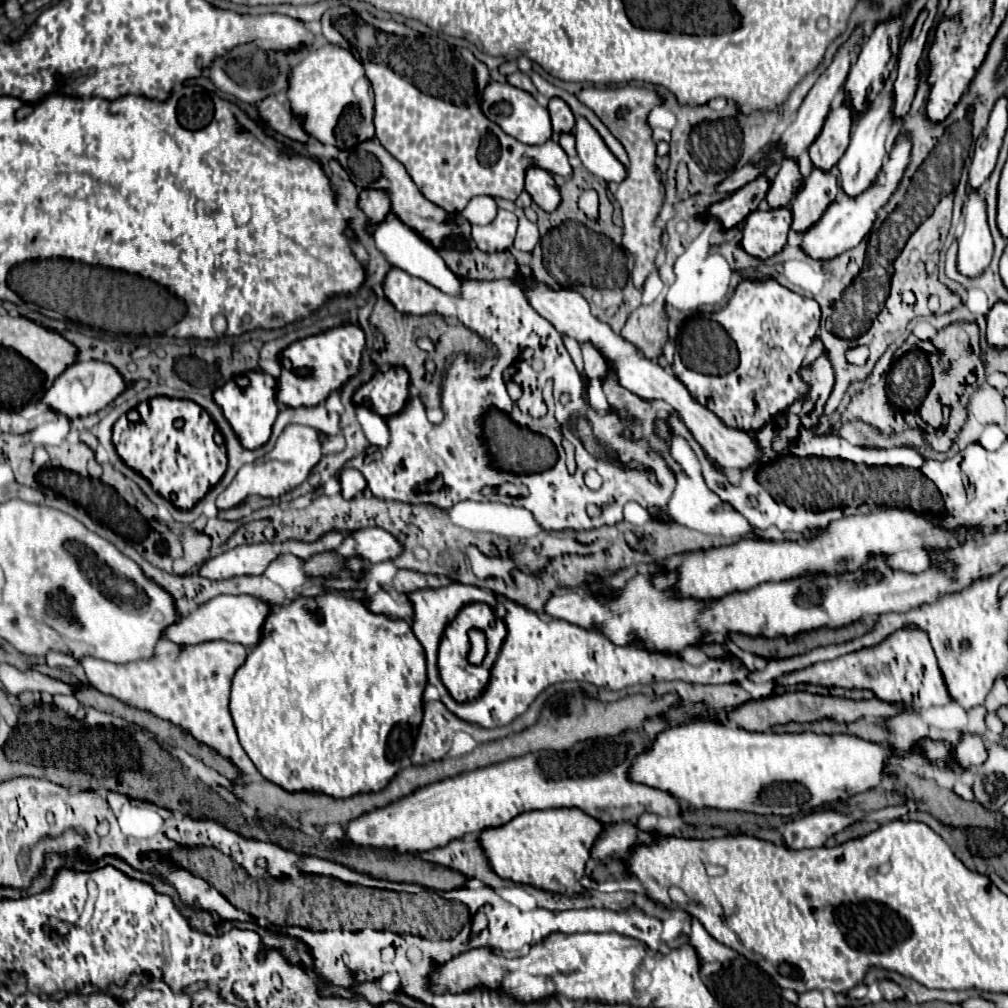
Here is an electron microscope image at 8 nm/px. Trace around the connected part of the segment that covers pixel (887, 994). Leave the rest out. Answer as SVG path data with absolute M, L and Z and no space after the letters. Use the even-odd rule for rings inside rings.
M889 978L881 980L881 982L879 982L879 988L881 988L885 1000L897 1000L897 998L903 998L903 990L901 990L901 986L895 984L895 982L889 980Z

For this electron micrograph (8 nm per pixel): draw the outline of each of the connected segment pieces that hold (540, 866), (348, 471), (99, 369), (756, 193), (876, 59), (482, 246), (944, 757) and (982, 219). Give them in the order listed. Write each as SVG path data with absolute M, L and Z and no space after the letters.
M557 808L549 812L525 812L501 828L481 832L479 840L493 870L501 878L553 894L575 896L585 892L581 878L585 876L591 850L601 834L603 824L593 820L593 816L581 812L579 808Z
M345 468L341 472L339 480L341 480L341 486L343 486L343 496L345 498L353 498L357 492L365 490L365 486L367 486L365 478L361 476L361 472L357 472L353 468Z
M97 360L77 362L77 364L73 364L73 368L67 368L57 378L57 384L53 384L53 388L49 388L49 392L45 392L43 402L55 412L61 412L69 418L77 418L77 416L87 416L87 414L105 410L125 388L127 388L127 384L115 366L111 366L107 362L97 362Z
M759 176L757 180L753 180L753 184L739 188L729 198L717 204L711 204L707 208L707 216L715 218L723 226L723 230L731 230L739 226L739 222L745 222L745 218L757 210L767 190L769 190L769 180L765 176Z
M903 18L891 20L887 24L877 24L873 28L873 32L869 34L869 38L863 42L859 58L857 58L855 66L851 68L851 72L847 76L847 82L845 82L845 104L851 108L853 120L859 118L873 104L873 100L881 94L889 74L893 72L893 68L897 64L901 26L903 26Z
M499 208L493 222L485 226L473 224L471 238L479 250L491 254L497 250L507 250L513 244L515 230L517 230L517 216L509 210Z
M921 738L917 740L911 750L911 754L921 754L923 758L927 758L935 768L949 768L955 774L965 774L967 770L959 764L959 760L955 758L955 748L945 742L945 740L931 740L931 738Z
M967 192L967 220L965 232L959 240L959 256L957 270L967 278L979 278L991 262L993 256L993 238L987 226L985 202L979 192Z

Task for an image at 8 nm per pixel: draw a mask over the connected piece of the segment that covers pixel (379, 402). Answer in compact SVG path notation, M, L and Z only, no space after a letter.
M391 368L389 372L377 372L367 384L363 384L353 402L367 406L383 418L403 412L409 402L409 374L403 368Z

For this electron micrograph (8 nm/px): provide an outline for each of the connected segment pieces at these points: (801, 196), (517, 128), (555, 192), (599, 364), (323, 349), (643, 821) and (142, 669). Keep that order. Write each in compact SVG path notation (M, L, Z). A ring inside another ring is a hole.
M813 170L791 202L793 214L791 228L795 232L807 232L813 224L817 224L817 220L821 220L825 208L829 208L829 204L835 202L837 194L839 194L837 178L829 172Z
M491 82L489 88L485 88L483 96L483 108L489 114L493 122L497 122L509 136L523 144L543 144L551 138L551 120L549 120L549 110L537 102L537 98L521 88L515 88L511 84L501 84L501 82Z
M529 168L525 176L525 190L531 194L533 202L545 212L553 212L561 204L561 194L553 176L541 168Z
M581 342L581 356L583 356L583 364L585 364L585 374L589 380L593 378L605 378L607 374L607 364L601 358L601 354L593 348L591 342Z
M347 324L339 328L331 328L323 334L309 336L305 340L299 340L283 350L283 360L291 362L295 368L311 368L313 374L303 378L289 372L289 368L283 368L277 384L277 400L289 408L299 406L317 406L329 398L331 392L341 390L353 376L361 370L361 356L365 350L365 334L359 326Z
M644 812L643 814L641 814L638 818L638 823L636 823L638 828L645 831L656 829L657 824L658 816L649 812Z
M159 640L149 660L137 660L133 664L113 664L107 660L85 658L81 666L87 674L87 686L181 726L199 742L229 758L245 776L253 776L257 774L257 768L249 760L237 738L229 710L231 682L245 658L245 646L233 642L219 640L179 648L169 640Z

